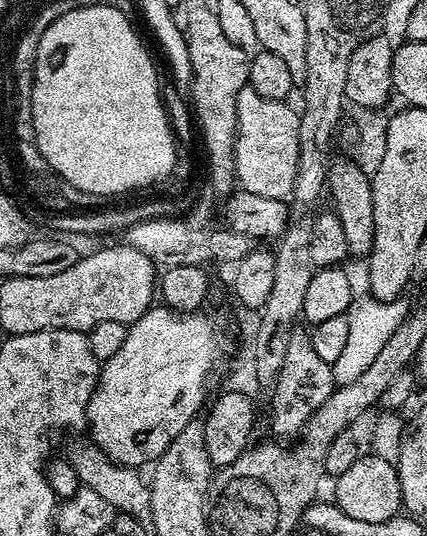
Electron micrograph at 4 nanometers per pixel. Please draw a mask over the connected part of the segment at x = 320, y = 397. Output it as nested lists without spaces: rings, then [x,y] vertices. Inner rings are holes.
[[[295,331],[293,335],[291,335],[290,341],[288,342],[288,350],[284,350],[284,366],[280,366],[280,374],[278,375],[278,381],[274,383],[272,389],[272,395],[274,395],[274,397],[272,397],[270,400],[270,428],[272,431],[275,432],[276,435],[274,436],[278,438],[284,438],[280,436],[293,436],[293,438],[297,437],[299,433],[302,432],[303,428],[309,422],[312,416],[316,414],[318,410],[320,410],[320,406],[324,406],[324,402],[328,401],[329,395],[334,392],[335,387],[336,383],[334,381],[333,367],[328,362],[324,362],[324,358],[319,358],[316,355],[316,350],[312,350],[312,342],[310,341],[309,335],[307,335],[305,331]]]

